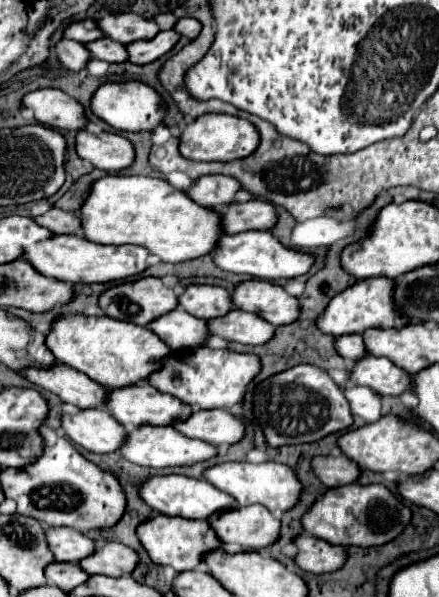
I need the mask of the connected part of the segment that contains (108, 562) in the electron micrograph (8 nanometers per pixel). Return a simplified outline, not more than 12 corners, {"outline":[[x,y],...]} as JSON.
{"outline":[[107,541],[79,561],[89,575],[121,577],[135,569],[131,547]]}

